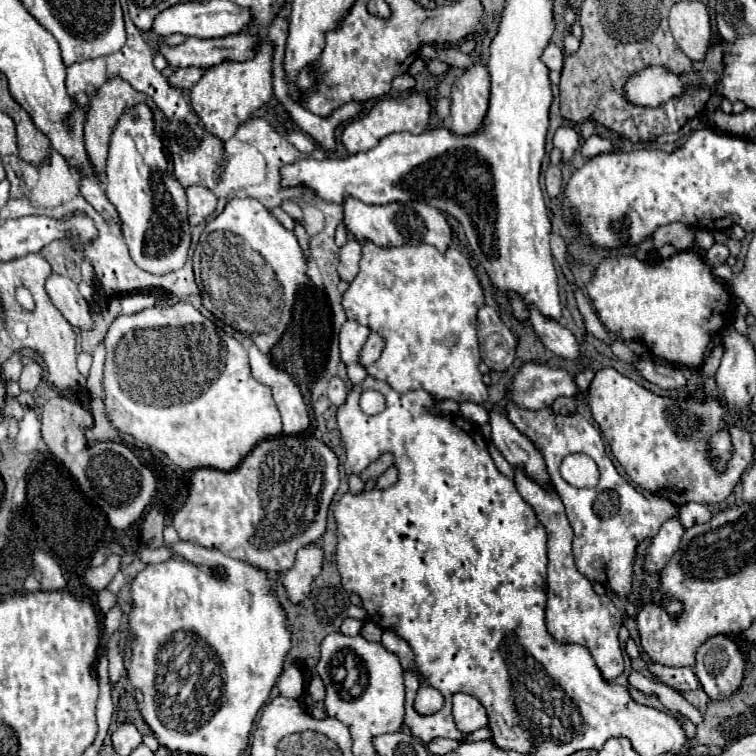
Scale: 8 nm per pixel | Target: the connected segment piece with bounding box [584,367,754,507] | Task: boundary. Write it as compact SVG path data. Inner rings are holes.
M612 367L596 371L584 397L626 475L642 489L678 507L690 501L722 503L754 461L752 435L744 429L740 415L736 415L724 399L708 397L702 391L684 399L662 397ZM720 429L726 429L732 439L732 457L724 471L716 471L710 459L706 459L706 455L710 455L710 441Z

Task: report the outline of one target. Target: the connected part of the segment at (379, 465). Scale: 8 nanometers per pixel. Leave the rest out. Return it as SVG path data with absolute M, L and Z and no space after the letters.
M384 453L378 461L374 461L372 465L368 465L368 467L360 473L360 479L362 479L364 483L370 481L370 479L376 479L376 477L380 477L390 465L392 465L392 455L390 455L390 453Z

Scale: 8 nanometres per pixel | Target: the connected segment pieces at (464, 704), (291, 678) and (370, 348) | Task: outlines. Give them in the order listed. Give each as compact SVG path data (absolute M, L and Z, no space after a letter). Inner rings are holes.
M468 693L454 695L452 717L456 721L456 727L462 733L472 733L472 731L478 731L480 727L488 725L488 713L486 713L484 705Z
M296 667L284 669L280 679L278 679L278 689L280 689L280 695L296 699L304 691L304 677L302 677L302 673Z
M372 331L370 337L368 337L368 341L366 341L366 345L364 345L364 349L362 349L362 353L360 353L362 365L366 365L366 367L372 365L380 357L382 349L384 349L384 339L378 333Z

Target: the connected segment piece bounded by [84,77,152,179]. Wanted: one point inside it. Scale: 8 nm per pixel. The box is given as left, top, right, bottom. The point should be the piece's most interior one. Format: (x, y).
(114, 97)

